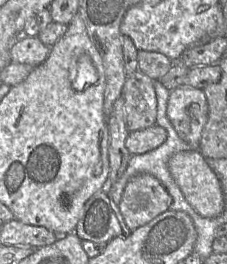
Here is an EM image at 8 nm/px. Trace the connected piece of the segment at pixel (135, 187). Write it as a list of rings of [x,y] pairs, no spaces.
[[[148,173],[134,175],[126,184],[118,208],[133,231],[169,210],[172,198],[163,184]]]

